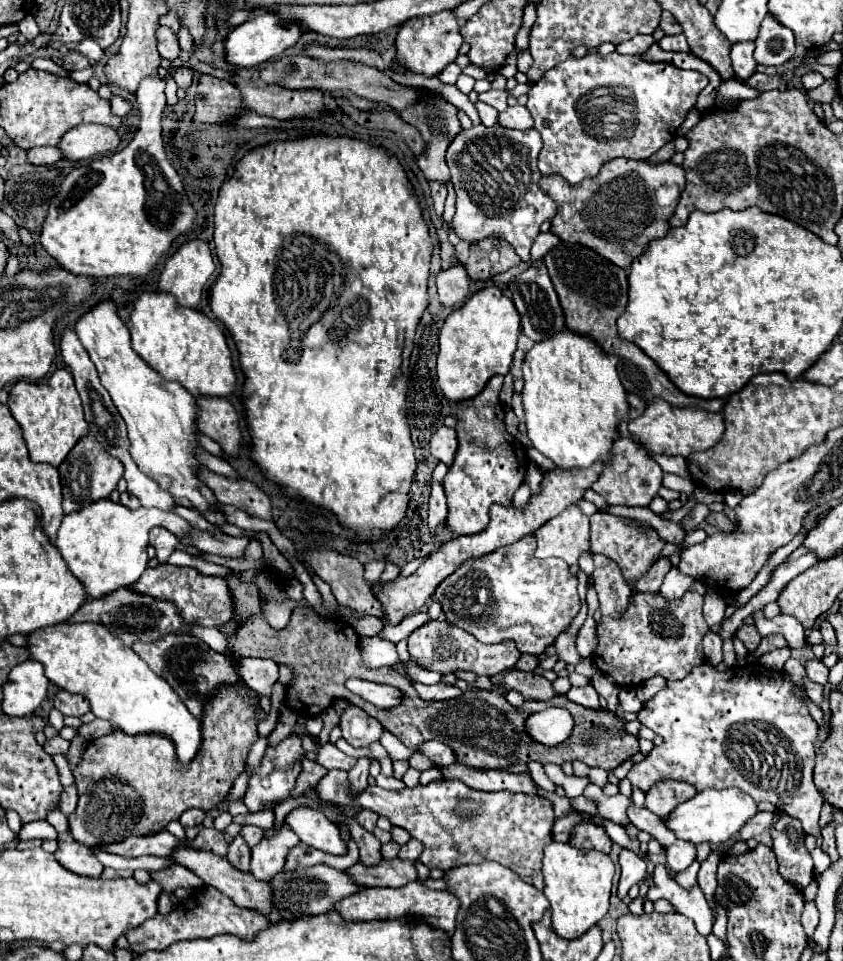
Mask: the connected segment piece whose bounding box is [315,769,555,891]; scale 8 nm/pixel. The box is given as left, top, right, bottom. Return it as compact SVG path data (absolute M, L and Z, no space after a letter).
M329 771L317 785L317 795L323 801L331 801L337 805L353 805L353 807L363 807L371 809L381 817L387 817L393 825L405 829L413 839L423 843L423 853L419 855L419 861L427 865L429 869L453 869L459 865L469 865L469 863L481 863L481 861L497 861L503 867L511 869L517 873L525 883L537 887L539 891L543 889L543 875L541 875L541 859L543 859L543 849L549 845L551 839L551 827L555 823L553 817L553 805L549 799L539 799L539 797L527 797L523 793L509 793L509 791L497 791L497 793L485 793L485 791L475 791L469 789L463 781L455 779L441 779L433 781L429 785L417 785L415 789L405 787L403 791L385 791L381 787L367 787L361 795L349 797L349 781L345 771Z

